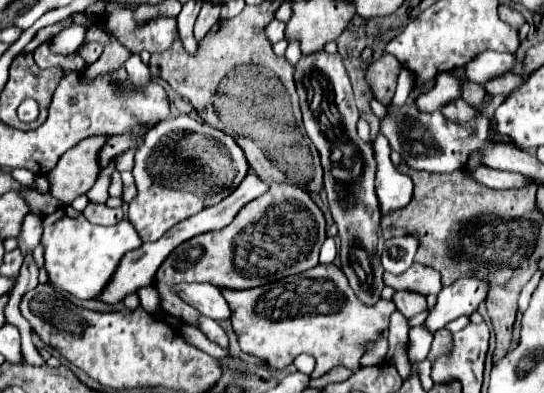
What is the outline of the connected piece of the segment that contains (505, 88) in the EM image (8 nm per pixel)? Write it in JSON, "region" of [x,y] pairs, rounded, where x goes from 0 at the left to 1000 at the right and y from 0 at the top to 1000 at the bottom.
{"region":[[[934,183],[934,188],[923,188],[923,193],[908,198],[908,204],[901,204],[890,224],[897,229],[897,239],[908,239],[908,244],[912,244],[912,239],[938,244],[938,239],[941,239],[945,229],[952,229],[960,214],[963,214],[963,193]]]}

